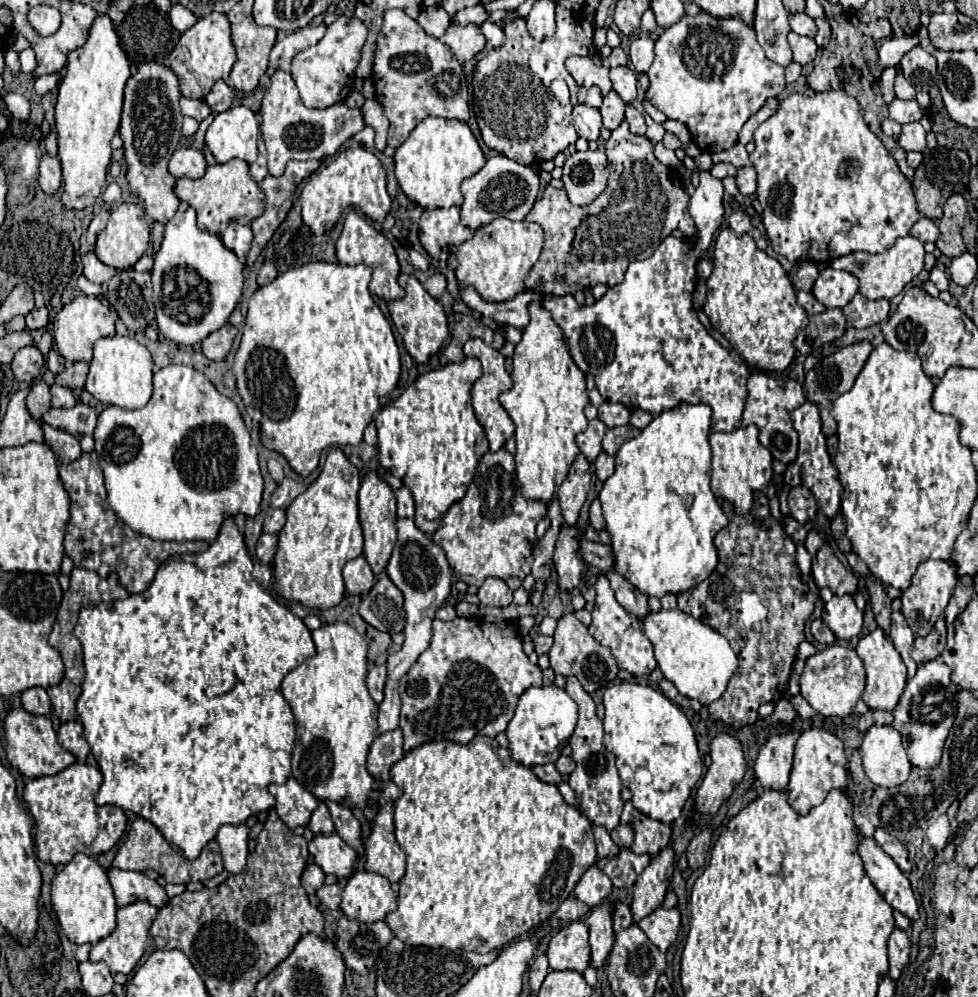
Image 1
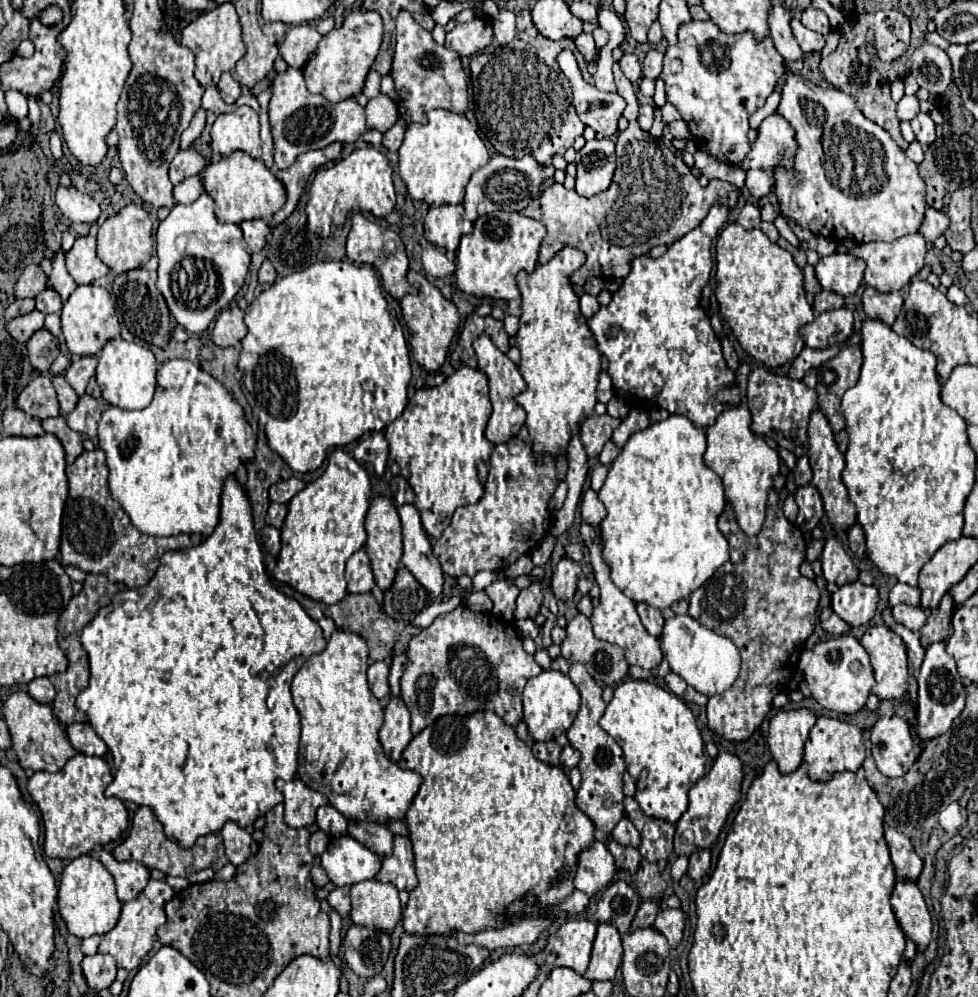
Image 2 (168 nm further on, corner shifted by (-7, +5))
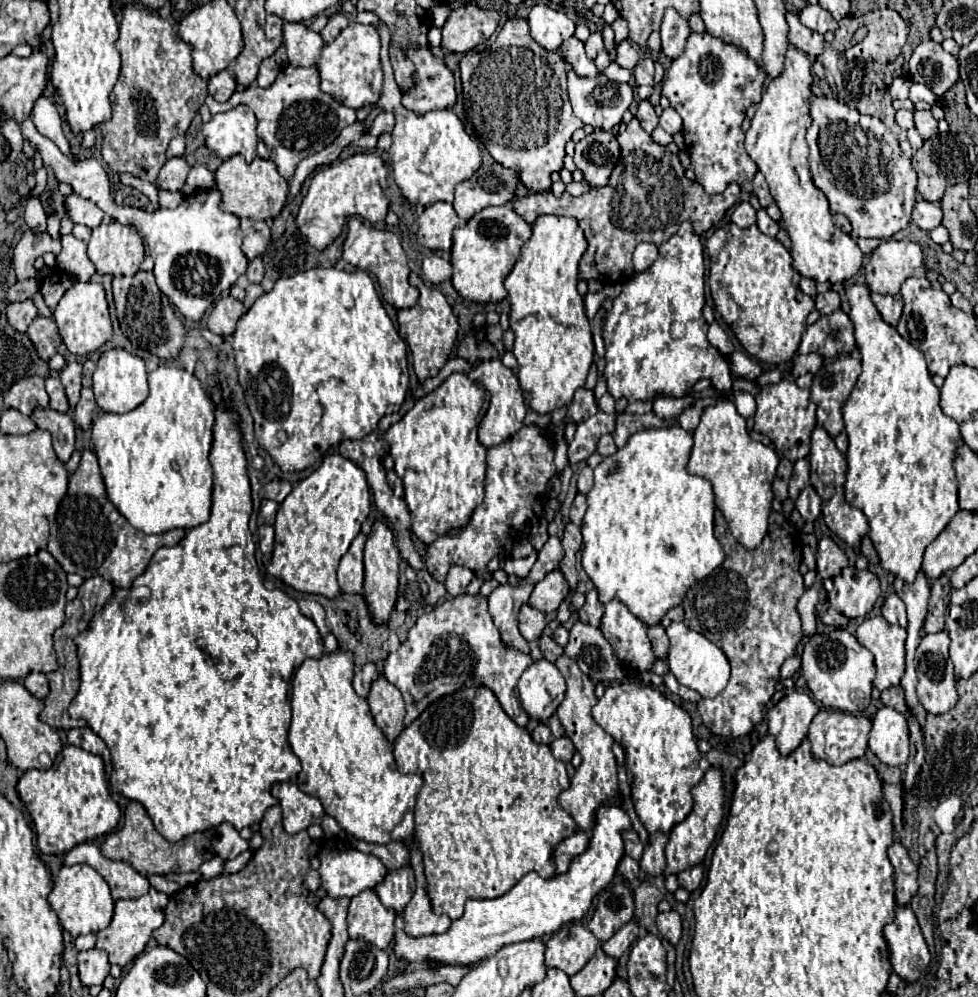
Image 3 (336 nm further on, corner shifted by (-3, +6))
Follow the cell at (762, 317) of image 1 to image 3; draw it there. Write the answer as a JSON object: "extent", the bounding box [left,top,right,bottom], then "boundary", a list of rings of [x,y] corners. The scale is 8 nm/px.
{"extent":[705,223,815,365],"boundary":[[[733,223],[719,227],[706,240],[705,251],[709,253],[708,281],[715,309],[743,349],[767,365],[791,361],[805,331],[805,319],[815,305],[799,289],[801,275],[791,265],[791,253],[777,239],[763,235],[757,225],[739,229]]]}

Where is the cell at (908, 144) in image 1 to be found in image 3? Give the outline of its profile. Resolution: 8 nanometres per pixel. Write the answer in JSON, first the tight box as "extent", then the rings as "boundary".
{"extent":[915,111,937,139],"boundary":[[[915,111],[915,129],[923,139],[929,139],[937,133],[937,121],[931,111]]]}

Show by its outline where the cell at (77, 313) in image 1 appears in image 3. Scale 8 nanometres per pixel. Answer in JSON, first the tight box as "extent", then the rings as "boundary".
{"extent":[53,283,113,355],"boundary":[[[75,283],[73,287],[69,287],[65,291],[65,295],[61,297],[59,305],[53,311],[53,317],[57,321],[59,327],[59,335],[65,343],[65,347],[73,353],[73,355],[87,355],[91,351],[97,351],[99,347],[103,347],[107,341],[111,341],[113,337],[113,327],[111,327],[111,319],[109,319],[109,307],[107,307],[107,299],[105,299],[105,289],[101,283]]]}

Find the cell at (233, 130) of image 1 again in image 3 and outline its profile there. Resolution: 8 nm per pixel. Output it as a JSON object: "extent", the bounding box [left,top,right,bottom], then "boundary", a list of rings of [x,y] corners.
{"extent":[203,105,255,161],"boundary":[[[237,105],[227,113],[217,113],[209,123],[203,125],[205,145],[219,157],[229,159],[241,153],[247,161],[255,159],[255,113],[247,105]]]}

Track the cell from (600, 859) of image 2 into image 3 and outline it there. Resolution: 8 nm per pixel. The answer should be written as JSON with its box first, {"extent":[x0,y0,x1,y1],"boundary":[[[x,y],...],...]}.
{"extent":[553,831,589,873],"boundary":[[[577,831],[575,835],[567,837],[565,841],[561,841],[553,853],[555,865],[557,865],[557,873],[567,873],[569,865],[573,861],[573,857],[581,855],[585,849],[589,847],[589,837],[585,831]]]}

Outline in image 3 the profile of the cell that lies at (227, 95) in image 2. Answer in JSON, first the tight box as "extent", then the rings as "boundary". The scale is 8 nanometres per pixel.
{"extent":[209,71,235,103],"boundary":[[[221,71],[221,73],[217,73],[217,75],[213,75],[209,79],[209,93],[219,103],[229,101],[233,91],[235,91],[235,81],[233,81],[233,77],[227,71]]]}

